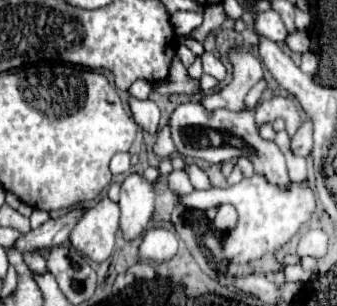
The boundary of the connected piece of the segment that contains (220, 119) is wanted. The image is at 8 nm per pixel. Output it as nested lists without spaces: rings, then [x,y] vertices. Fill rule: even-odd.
[[[183,103],[183,105],[179,105],[173,111],[171,119],[169,119],[171,137],[175,141],[177,151],[181,155],[185,155],[185,157],[205,159],[209,163],[235,161],[237,157],[245,155],[255,165],[255,173],[265,175],[271,183],[289,185],[289,175],[287,175],[283,153],[279,151],[279,147],[273,141],[265,141],[257,133],[255,109],[257,107],[251,107],[251,109],[233,113],[233,111],[227,111],[227,109],[207,111],[199,103]]]

